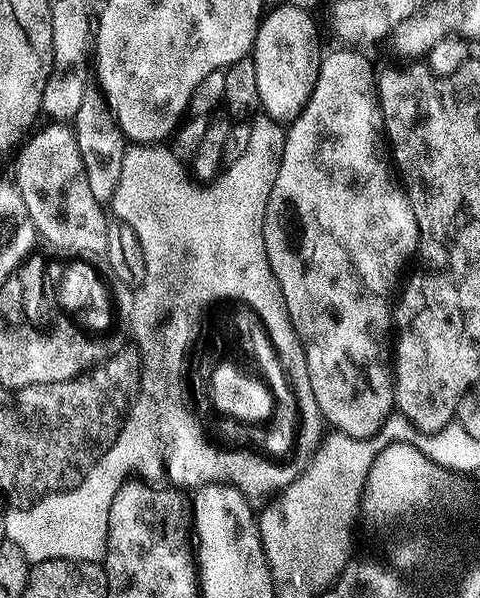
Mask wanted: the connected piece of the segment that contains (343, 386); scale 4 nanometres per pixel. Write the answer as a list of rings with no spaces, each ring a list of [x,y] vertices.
[[[339,48],[332,54],[324,53],[319,63],[317,84],[309,96],[303,111],[296,116],[294,122],[286,127],[287,139],[285,152],[281,156],[281,164],[277,172],[277,180],[273,180],[269,200],[263,217],[263,239],[265,252],[269,264],[273,268],[273,276],[281,284],[281,292],[285,296],[287,316],[291,318],[293,328],[297,332],[303,351],[307,357],[309,380],[313,388],[313,396],[319,405],[319,413],[328,427],[338,433],[348,434],[350,438],[369,438],[382,428],[383,422],[393,413],[395,406],[395,387],[393,374],[383,361],[389,358],[389,338],[393,330],[393,295],[396,293],[395,281],[399,278],[399,269],[403,262],[407,262],[419,249],[419,225],[413,216],[413,208],[409,204],[406,193],[398,181],[393,177],[392,167],[389,165],[388,155],[379,147],[381,142],[381,111],[377,97],[377,74],[371,71],[371,62],[366,53],[355,48]]]

